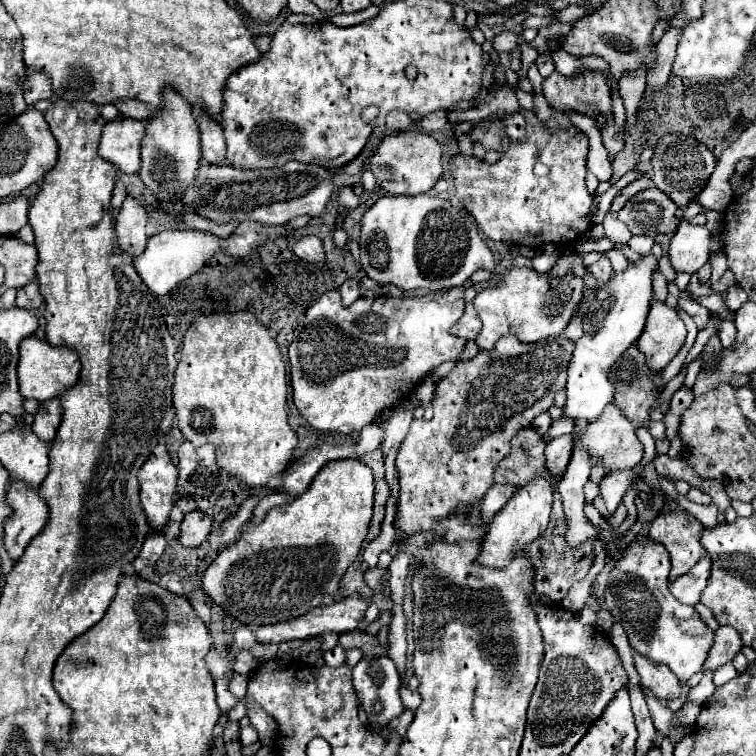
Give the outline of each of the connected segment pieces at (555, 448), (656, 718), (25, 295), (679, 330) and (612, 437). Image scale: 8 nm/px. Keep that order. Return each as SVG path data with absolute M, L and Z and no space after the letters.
M571 435L551 439L545 447L545 459L547 459L549 473L551 475L561 475L563 469L567 467L569 455L571 455Z
M641 685L641 687L643 687L643 695L645 695L647 707L649 707L649 711L651 711L651 719L653 719L655 729L657 729L665 739L669 739L669 737L671 737L671 725L673 725L673 721L677 719L677 713L671 715L671 709L667 709L667 707L657 707L657 699L653 697L653 693L651 693L649 689L645 689L645 685Z
M31 281L29 285L17 289L17 301L15 301L17 307L37 309L41 303L43 303L43 295L39 293L39 283L37 281Z
M651 301L645 329L637 339L637 349L647 357L647 363L655 371L663 371L665 365L679 353L687 337L685 323L679 313L665 301Z
M609 403L607 409L601 413L599 421L593 421L587 427L587 433L583 433L583 441L587 441L587 449L593 457L593 463L597 459L603 461L607 471L615 471L615 469L627 469L637 465L643 459L643 445L637 439L637 427L623 417L623 413L619 411L617 405Z

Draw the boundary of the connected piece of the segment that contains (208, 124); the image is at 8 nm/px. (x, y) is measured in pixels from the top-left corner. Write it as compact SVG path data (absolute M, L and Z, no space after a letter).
M197 117L201 129L201 153L203 159L211 165L225 165L225 137L223 129L215 121L207 121L207 117Z

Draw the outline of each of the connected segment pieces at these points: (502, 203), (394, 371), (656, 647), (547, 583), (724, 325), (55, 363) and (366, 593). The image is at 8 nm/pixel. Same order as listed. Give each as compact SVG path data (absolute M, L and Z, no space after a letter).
M519 109L519 113L527 119L527 135L521 143L511 145L507 153L497 163L487 163L475 157L463 157L457 155L451 161L451 175L455 179L457 197L463 203L463 207L475 217L481 231L493 239L493 241L505 241L513 245L533 247L541 249L543 245L555 243L565 245L567 231L575 225L579 225L579 235L583 235L589 229L591 221L591 203L593 197L585 187L585 159L587 159L587 137L579 129L559 129L557 135L551 135L537 117L533 117L531 111Z
M453 287L443 295L427 297L359 297L349 307L343 307L337 289L323 293L305 311L305 321L289 345L293 403L299 413L319 431L339 431L357 437L363 427L373 423L385 409L393 409L401 399L407 399L431 369L445 361L459 361L467 339L453 335L451 327L465 309L463 289L465 287Z
M641 539L633 543L627 555L609 575L605 603L615 619L621 619L629 645L635 653L645 655L657 665L667 665L681 683L701 671L707 651L713 645L713 631L701 621L691 605L679 603L669 593L669 557L659 543Z
M555 495L553 497L553 511L551 511L549 527L543 531L543 535L537 541L533 541L529 545L529 551L527 551L527 555L529 555L531 563L533 563L533 569L535 569L533 593L539 595L539 597L549 597L555 603L563 601L563 597L567 595L569 587L575 581L581 581L589 573L593 557L595 557L595 553L593 553L595 541L597 539L587 539L579 547L571 547L567 543L567 519L565 519L565 513L563 513L561 495Z
M722 320L719 325L718 335L723 347L732 347L736 339L736 328L734 322Z
M35 335L25 337L19 345L19 363L17 363L17 379L19 393L25 399L47 401L51 397L59 397L63 389L69 389L79 379L79 359L77 353L69 347L51 347L47 341L37 339Z
M355 561L347 573L341 579L341 589L343 595L361 595L361 597L371 597L371 589L365 583L365 563L363 561Z

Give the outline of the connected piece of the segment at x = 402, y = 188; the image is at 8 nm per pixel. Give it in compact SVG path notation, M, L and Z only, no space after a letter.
M405 131L397 135L387 135L379 143L373 155L373 175L383 193L389 195L421 195L433 189L433 185L443 175L443 147L435 137L423 131Z

